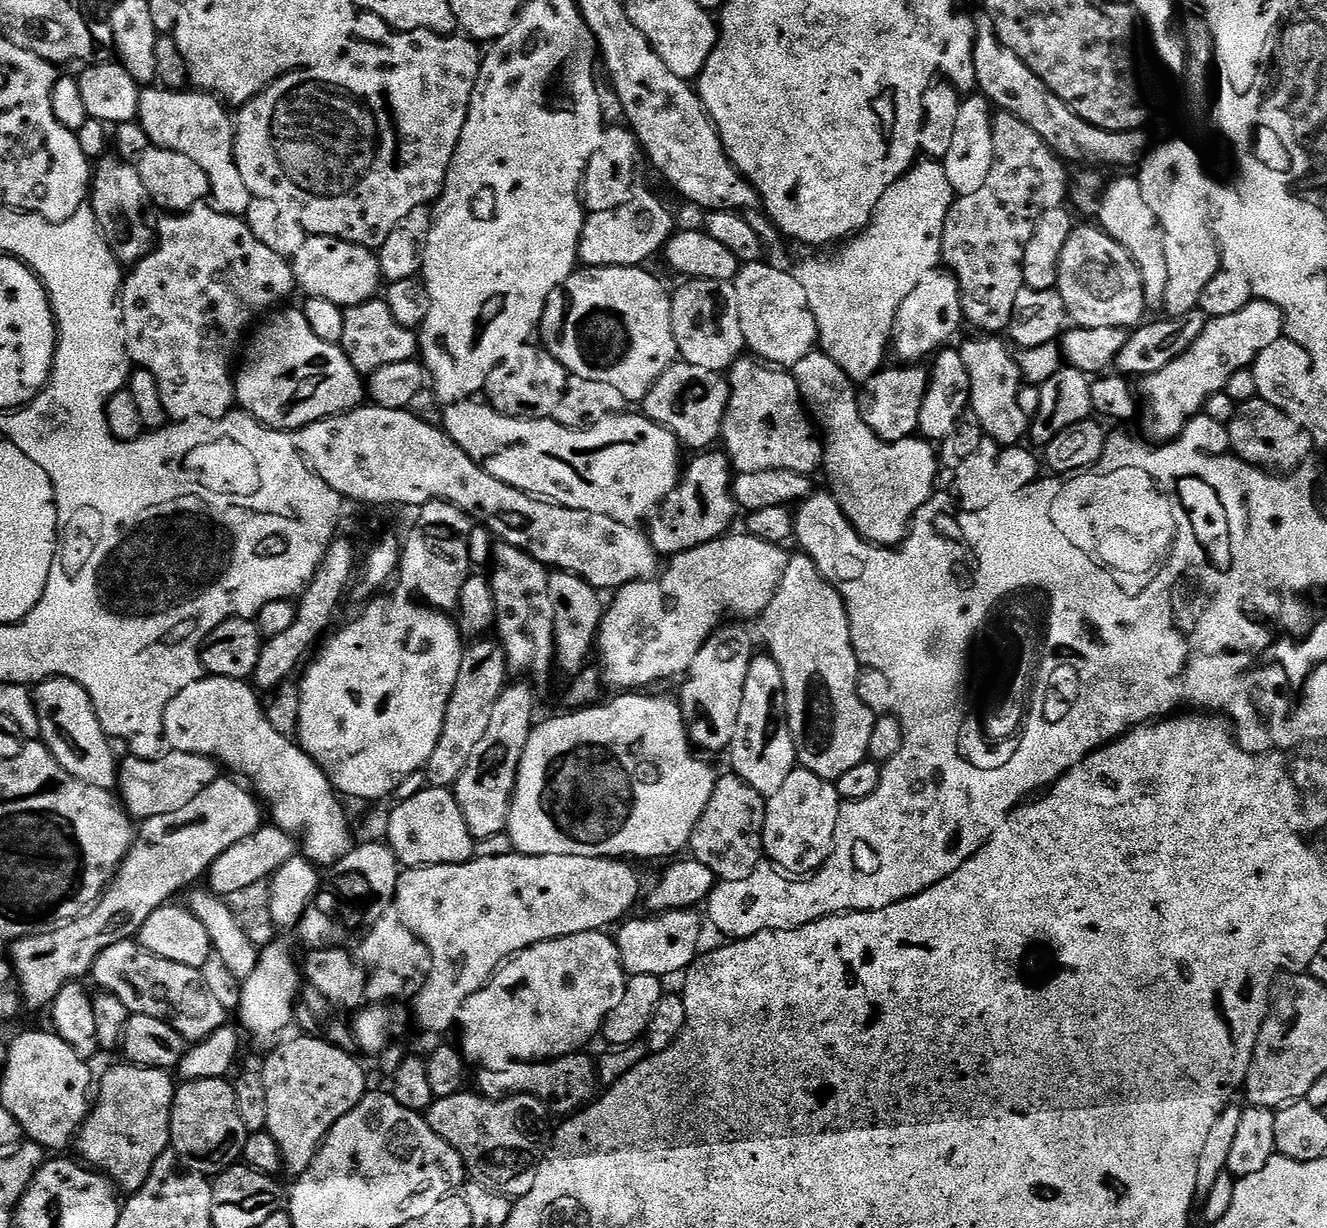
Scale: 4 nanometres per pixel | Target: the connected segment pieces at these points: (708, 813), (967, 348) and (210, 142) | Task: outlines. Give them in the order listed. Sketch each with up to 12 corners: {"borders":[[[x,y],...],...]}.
{"borders":[[[717,779],[690,856],[742,882],[765,859],[766,797]],[[999,335],[959,345],[971,415],[989,441],[1030,432],[1019,362]],[[148,86],[138,123],[209,177],[233,167],[236,125],[213,93]]]}

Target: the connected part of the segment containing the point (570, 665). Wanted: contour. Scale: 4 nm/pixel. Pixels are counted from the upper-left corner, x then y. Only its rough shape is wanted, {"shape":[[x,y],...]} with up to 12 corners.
{"shape":[[549,571],[554,664],[568,678],[597,647],[606,604],[572,572]]}

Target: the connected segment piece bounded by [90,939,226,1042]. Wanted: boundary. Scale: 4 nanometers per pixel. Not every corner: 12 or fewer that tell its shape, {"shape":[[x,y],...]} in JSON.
{"shape":[[131,939],[102,950],[90,980],[129,1014],[185,1042],[226,1024],[199,968]]}

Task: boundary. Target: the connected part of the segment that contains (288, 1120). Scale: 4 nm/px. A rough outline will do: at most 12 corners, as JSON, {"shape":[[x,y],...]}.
{"shape":[[316,1034],[267,1053],[266,1131],[283,1171],[310,1167],[369,1087]]}

